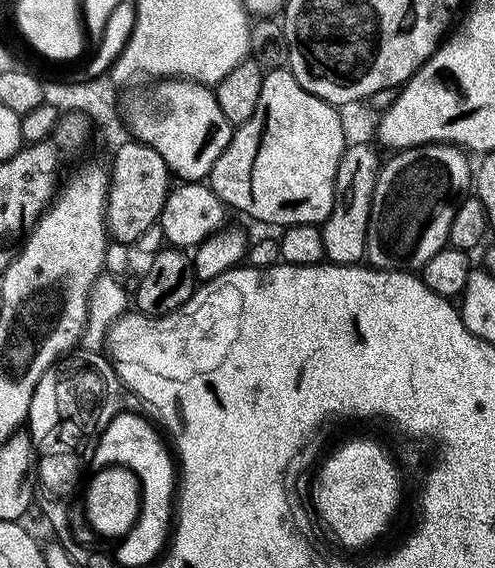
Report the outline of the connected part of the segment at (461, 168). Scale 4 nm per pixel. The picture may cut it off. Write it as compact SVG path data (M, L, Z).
M421 144L418 148L395 151L391 156L394 157L378 169L378 181L370 207L366 260L375 268L414 272L422 269L428 258L433 258L439 250L447 247L454 212L467 191L465 188L472 184L471 157L453 144Z

